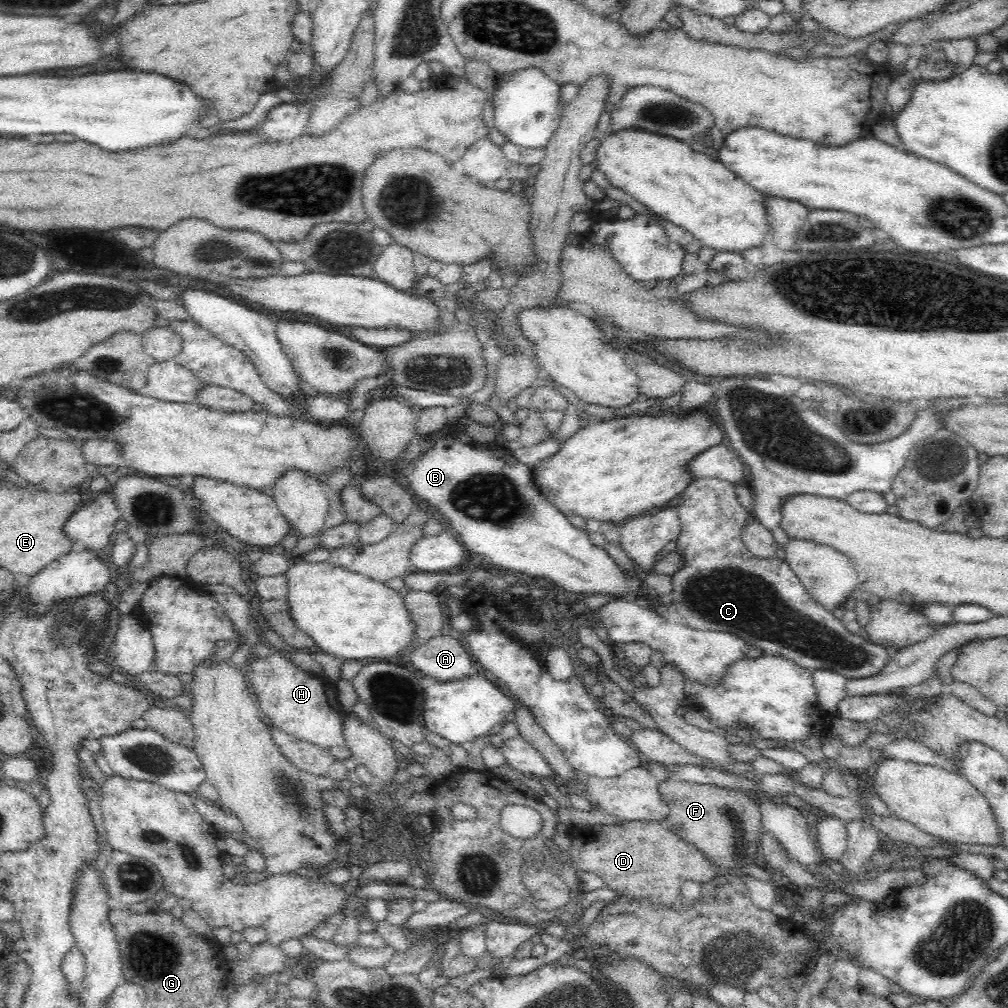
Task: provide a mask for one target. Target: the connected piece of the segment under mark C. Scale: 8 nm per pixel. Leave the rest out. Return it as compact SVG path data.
M706 477L701 479L694 479L689 485L688 488L684 489L684 492L681 492L678 500L673 503L677 507L679 514L679 522L681 527L681 532L676 540L676 550L681 560L683 561L683 568L680 568L677 572L674 572L672 577L672 592L666 600L670 606L670 609L673 613L673 618L680 621L682 624L688 625L690 628L696 630L709 630L709 631L718 631L718 632L730 632L742 640L746 640L749 648L760 648L761 652L764 650L763 654L768 655L778 655L787 660L792 660L795 664L798 664L801 668L810 669L811 671L817 669L829 669L834 672L842 674L842 676L850 679L856 678L867 678L868 676L875 676L882 672L886 667L886 664L889 662L888 651L878 645L870 642L862 632L859 633L850 633L846 627L845 623L839 621L834 617L834 614L827 612L820 604L817 604L809 595L808 592L802 587L800 579L795 576L795 573L789 568L789 565L773 557L770 559L764 558L755 558L746 548L742 541L742 532L745 526L749 523L751 518L751 509L744 508L738 503L736 495L734 494L734 484L728 482L724 479L719 479L716 477Z

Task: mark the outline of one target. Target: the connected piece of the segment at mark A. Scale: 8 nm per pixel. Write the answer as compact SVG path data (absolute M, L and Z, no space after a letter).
M444 632L427 640L411 652L410 658L411 669L432 681L444 684L474 676L472 660L454 633Z

